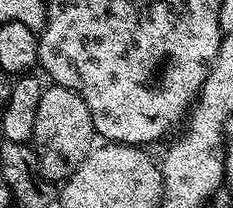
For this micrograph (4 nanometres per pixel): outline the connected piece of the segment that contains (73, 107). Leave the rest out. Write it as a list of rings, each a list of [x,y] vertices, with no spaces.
[[[55,83],[44,90],[42,99],[38,99],[38,115],[34,118],[31,146],[36,151],[42,175],[47,181],[63,183],[68,180],[78,167],[82,167],[82,159],[94,147],[96,128],[90,115],[90,107],[80,98],[79,93]]]

